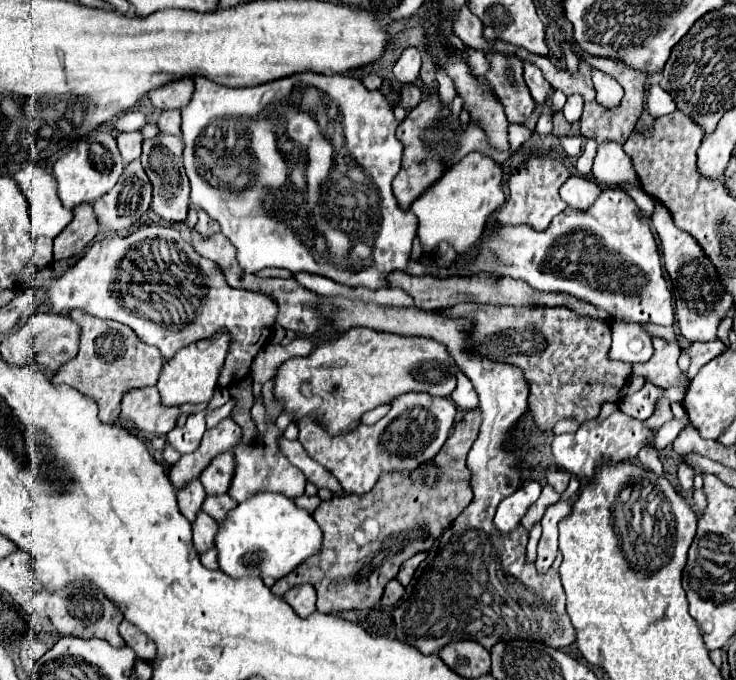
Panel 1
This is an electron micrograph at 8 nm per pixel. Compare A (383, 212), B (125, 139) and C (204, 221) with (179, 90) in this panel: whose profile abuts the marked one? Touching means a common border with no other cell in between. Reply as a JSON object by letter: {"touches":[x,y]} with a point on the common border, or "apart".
{"A":{"touches":[191,95]},"B":"apart","C":"apart"}

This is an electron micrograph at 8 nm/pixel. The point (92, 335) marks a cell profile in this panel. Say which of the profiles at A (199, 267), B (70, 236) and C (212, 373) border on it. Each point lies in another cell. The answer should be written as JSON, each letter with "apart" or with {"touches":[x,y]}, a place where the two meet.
{"A":{"touches":[123,324]},"B":"apart","C":{"touches":[159,373]}}

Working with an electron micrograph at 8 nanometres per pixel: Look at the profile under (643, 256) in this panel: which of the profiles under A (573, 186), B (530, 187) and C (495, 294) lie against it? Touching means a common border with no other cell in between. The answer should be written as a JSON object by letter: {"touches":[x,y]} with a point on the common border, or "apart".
{"A":{"touches":[587,207]},"B":{"touches":[532,226]},"C":{"touches":[559,292]}}

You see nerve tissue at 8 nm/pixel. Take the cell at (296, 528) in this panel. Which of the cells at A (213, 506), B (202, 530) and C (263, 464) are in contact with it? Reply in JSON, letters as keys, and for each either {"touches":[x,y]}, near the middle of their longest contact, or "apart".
{"A":{"touches":[228,513]},"B":{"touches":[215,535]},"C":{"touches":[268,491]}}

